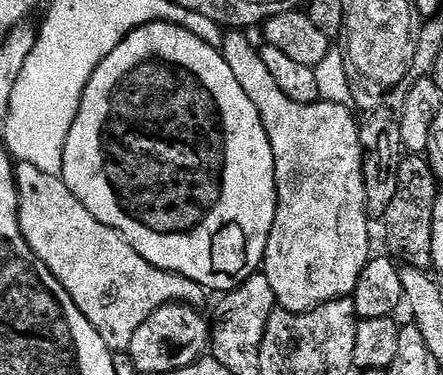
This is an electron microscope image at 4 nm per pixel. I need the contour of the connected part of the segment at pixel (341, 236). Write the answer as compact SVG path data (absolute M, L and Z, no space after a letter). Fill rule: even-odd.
M227 41L221 46L223 58L229 63L229 67L233 71L233 75L237 75L237 83L241 83L241 87L245 91L245 95L249 95L249 99L253 99L253 107L257 109L257 115L261 115L261 123L265 127L265 131L269 135L269 143L273 147L273 159L275 160L275 182L277 183L277 195L279 202L277 203L277 215L273 231L269 237L265 255L263 256L262 276L269 279L269 287L273 291L278 308L287 310L290 313L301 314L307 313L313 309L317 309L319 305L323 305L329 301L337 301L347 299L355 292L355 288L359 283L359 277L363 274L367 262L372 260L371 253L371 225L369 214L367 211L367 184L365 183L365 175L363 174L363 138L361 129L355 126L355 121L351 118L349 110L342 104L324 104L322 106L323 113L318 113L318 108L306 107L298 105L295 101L291 101L285 96L277 83L273 79L273 75L264 63L260 50L254 49L247 41Z

